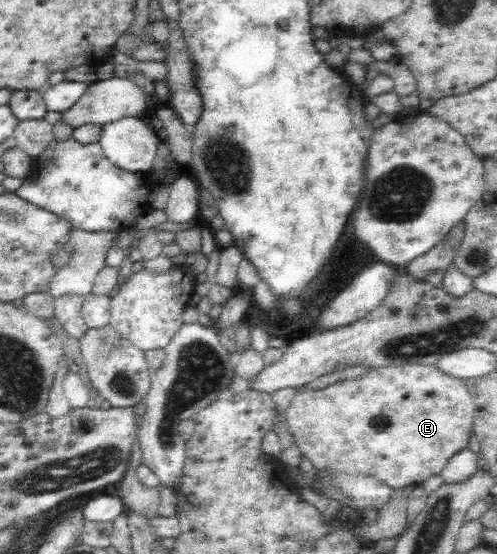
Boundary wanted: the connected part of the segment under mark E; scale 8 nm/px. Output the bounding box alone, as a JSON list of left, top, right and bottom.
[286,365,474,488]

